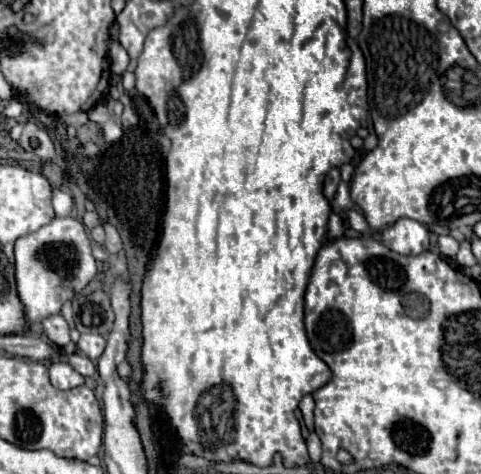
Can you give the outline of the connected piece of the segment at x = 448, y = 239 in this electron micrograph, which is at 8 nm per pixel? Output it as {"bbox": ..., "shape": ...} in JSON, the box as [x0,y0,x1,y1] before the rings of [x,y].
{"bbox":[438,236,460,258],"shape":[[[440,236],[440,238],[438,238],[438,248],[440,248],[440,252],[442,252],[446,258],[456,258],[460,244],[458,244],[458,240],[454,240],[452,236]]]}

